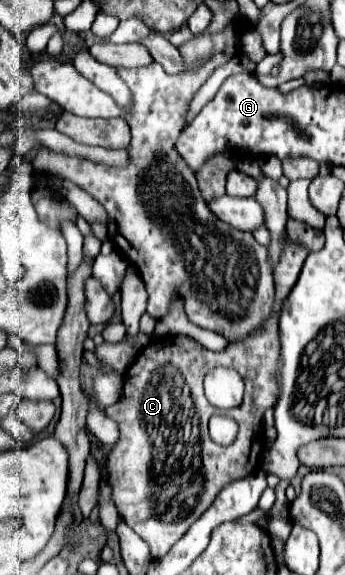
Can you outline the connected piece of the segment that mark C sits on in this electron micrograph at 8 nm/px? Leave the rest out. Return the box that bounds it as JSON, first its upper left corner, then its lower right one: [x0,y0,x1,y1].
[104,241,308,559]

